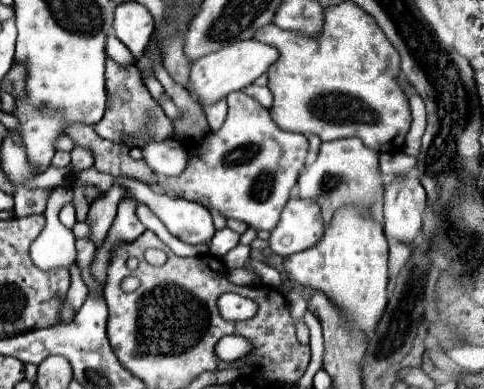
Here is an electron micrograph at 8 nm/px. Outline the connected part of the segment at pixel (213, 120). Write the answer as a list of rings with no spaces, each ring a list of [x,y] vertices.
[[[218,100],[218,104],[202,104],[210,130],[218,130],[226,118],[226,100]]]

